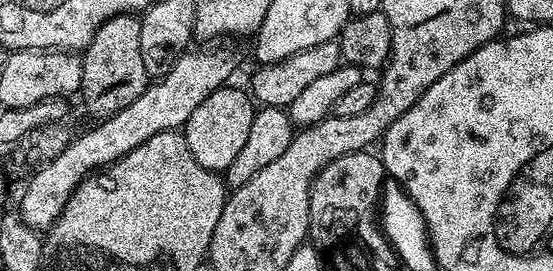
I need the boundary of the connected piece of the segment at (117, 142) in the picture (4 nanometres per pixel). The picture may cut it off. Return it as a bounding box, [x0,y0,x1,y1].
[19,42,243,230]

